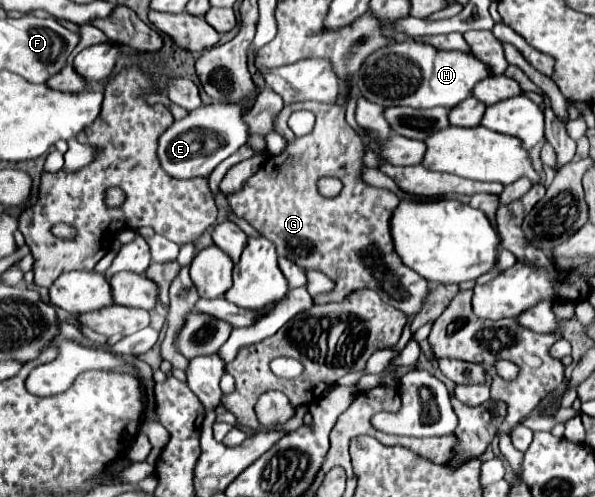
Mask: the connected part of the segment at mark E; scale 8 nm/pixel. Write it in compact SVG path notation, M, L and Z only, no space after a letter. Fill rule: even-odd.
M260 89L254 91L252 101L248 99L242 99L238 103L212 101L210 105L200 105L198 109L190 111L184 119L174 121L172 127L168 127L158 139L158 159L162 169L178 179L198 175L208 177L218 163L230 157L250 137L250 129L244 123L244 115L250 113L250 109L254 107L254 99L258 93Z

